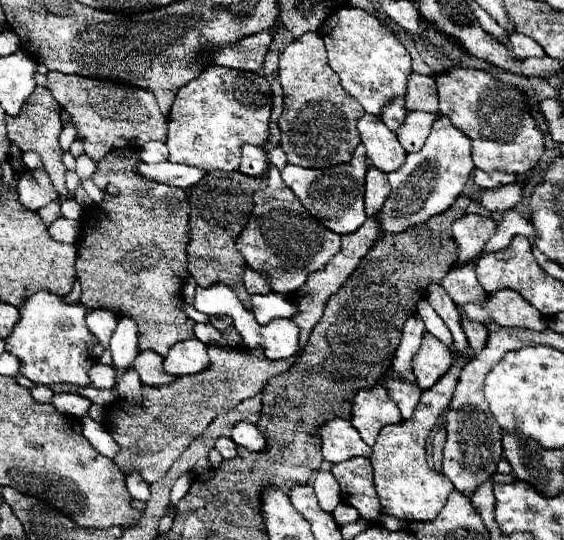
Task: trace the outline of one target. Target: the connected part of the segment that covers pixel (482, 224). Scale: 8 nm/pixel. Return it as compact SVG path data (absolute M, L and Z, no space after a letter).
M464 214L452 224L452 236L458 244L458 262L476 260L482 254L484 244L494 236L496 222L482 214Z

